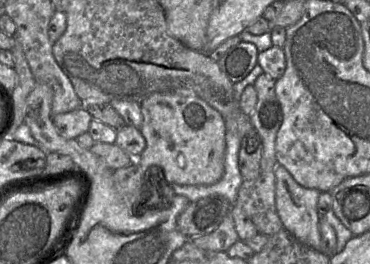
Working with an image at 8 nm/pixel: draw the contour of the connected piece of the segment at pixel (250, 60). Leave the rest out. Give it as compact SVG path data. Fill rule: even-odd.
M241 41L224 53L217 64L221 72L235 84L244 79L255 67L258 54L254 44Z

